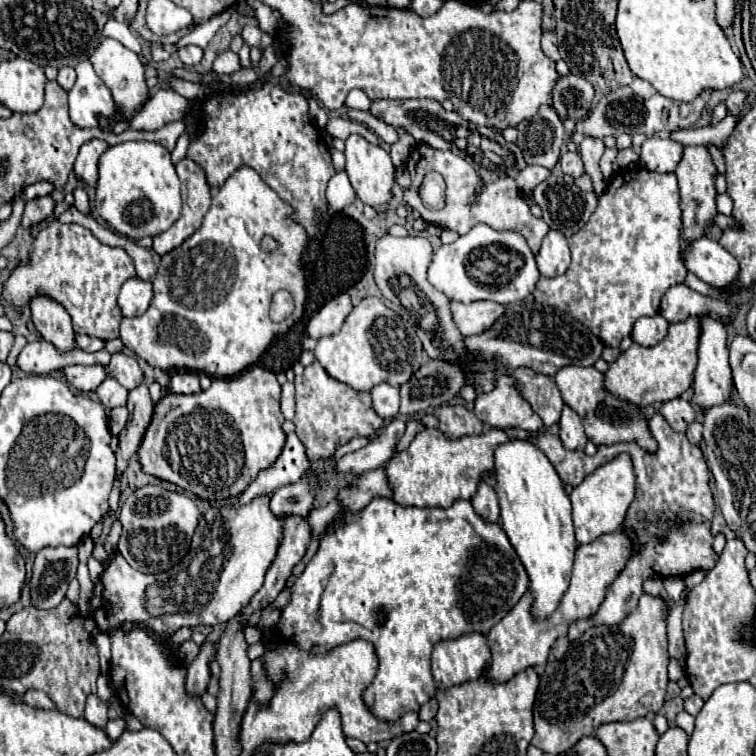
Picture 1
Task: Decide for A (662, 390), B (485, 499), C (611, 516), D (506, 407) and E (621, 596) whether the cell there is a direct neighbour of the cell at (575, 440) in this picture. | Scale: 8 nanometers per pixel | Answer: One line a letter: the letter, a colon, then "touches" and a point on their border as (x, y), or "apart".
A: apart
B: apart
C: apart
D: apart
E: touches (564, 446)

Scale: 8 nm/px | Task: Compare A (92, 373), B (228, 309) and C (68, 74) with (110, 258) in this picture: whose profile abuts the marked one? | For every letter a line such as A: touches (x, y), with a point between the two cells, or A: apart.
A: apart
B: touches (119, 326)
C: apart

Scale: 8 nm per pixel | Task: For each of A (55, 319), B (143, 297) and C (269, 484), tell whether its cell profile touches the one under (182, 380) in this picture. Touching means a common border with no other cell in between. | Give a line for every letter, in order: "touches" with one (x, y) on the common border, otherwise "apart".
A: apart
B: apart
C: apart

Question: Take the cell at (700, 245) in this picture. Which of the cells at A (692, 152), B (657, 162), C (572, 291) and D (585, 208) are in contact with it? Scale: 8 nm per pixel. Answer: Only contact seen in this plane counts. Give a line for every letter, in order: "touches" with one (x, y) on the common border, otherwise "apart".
A: touches (694, 239)
B: apart
C: touches (682, 260)
D: apart

